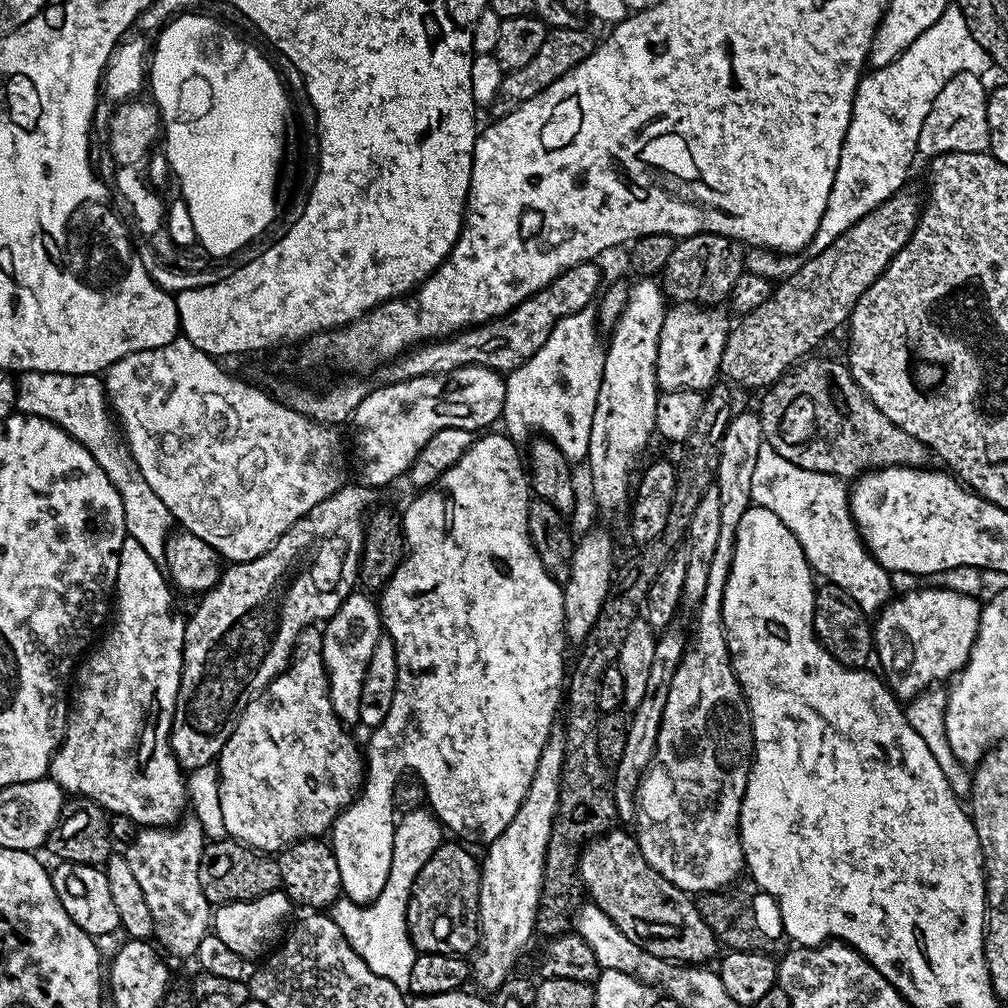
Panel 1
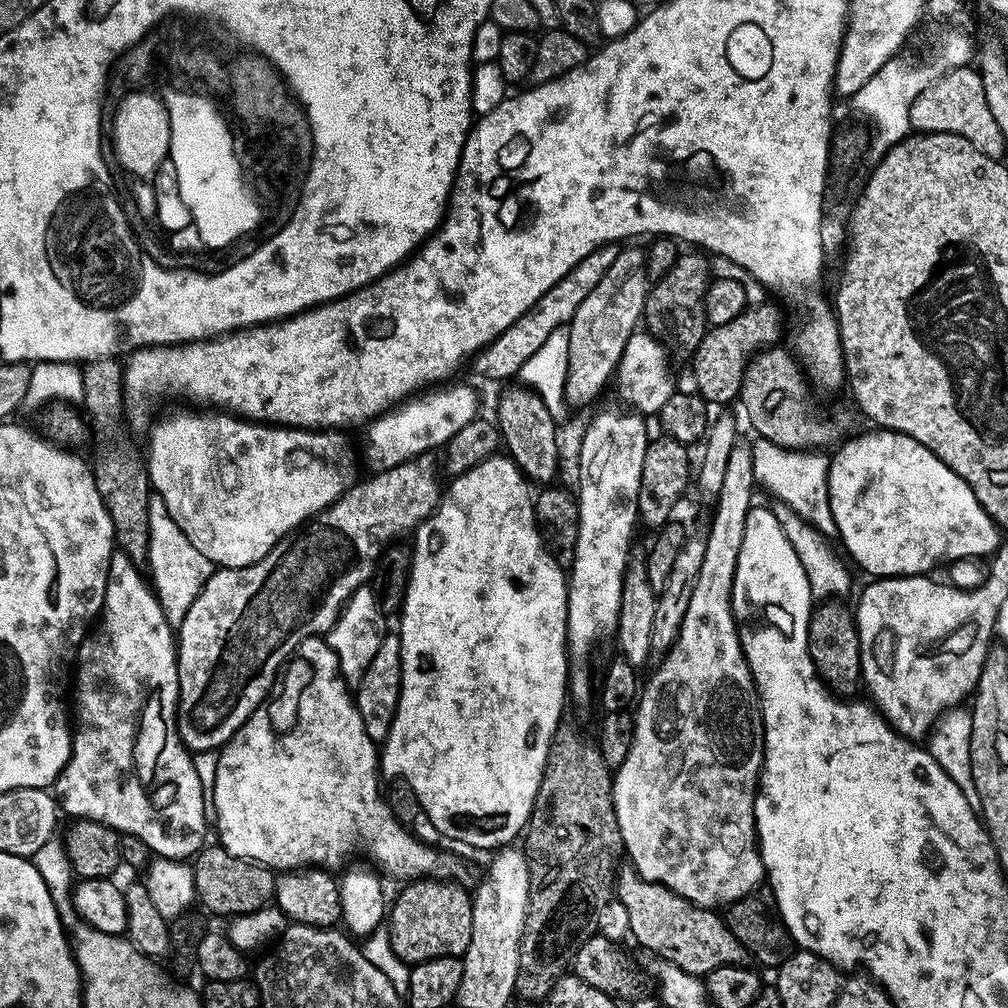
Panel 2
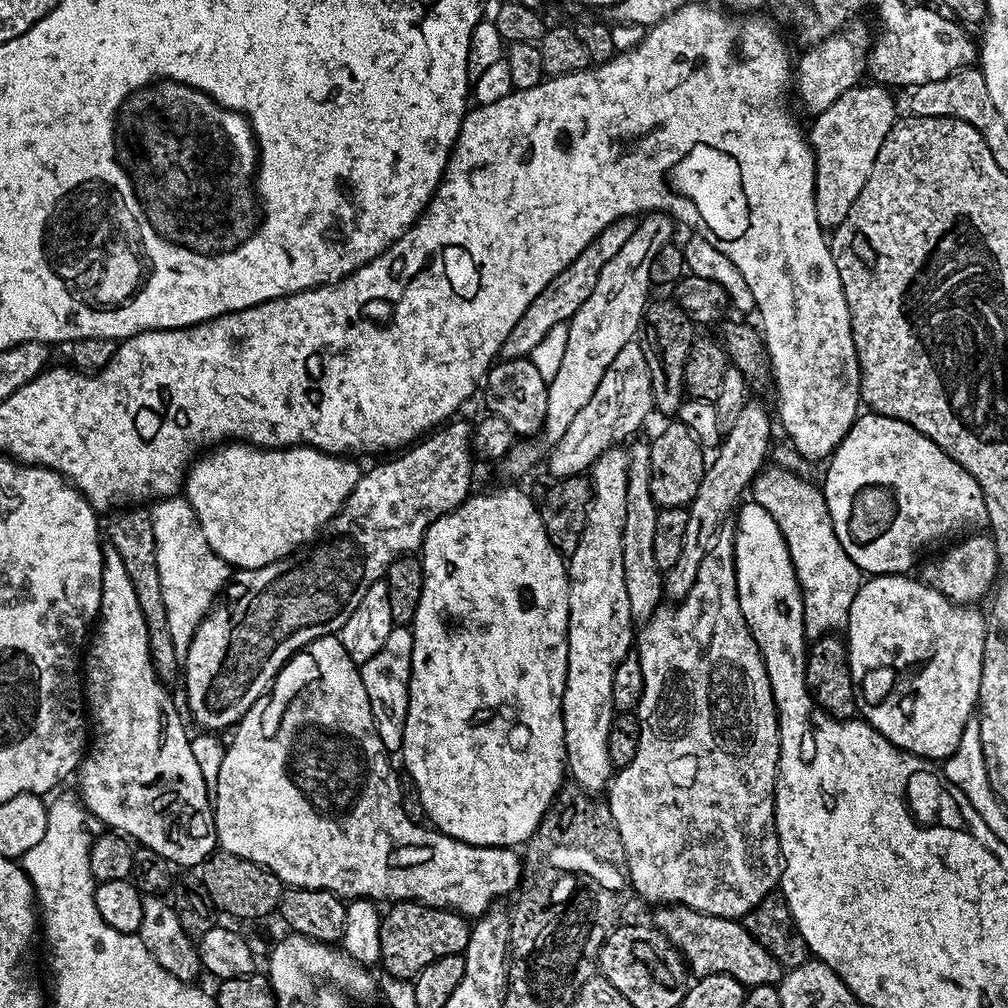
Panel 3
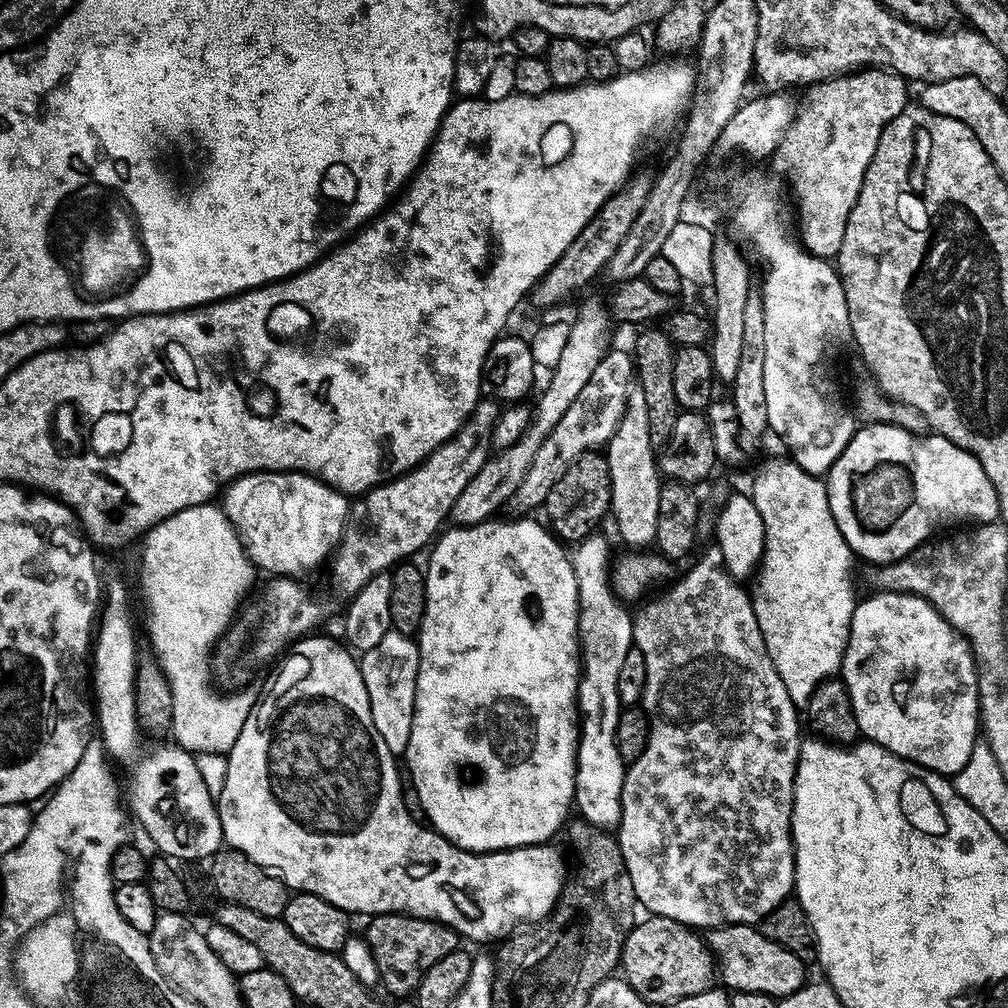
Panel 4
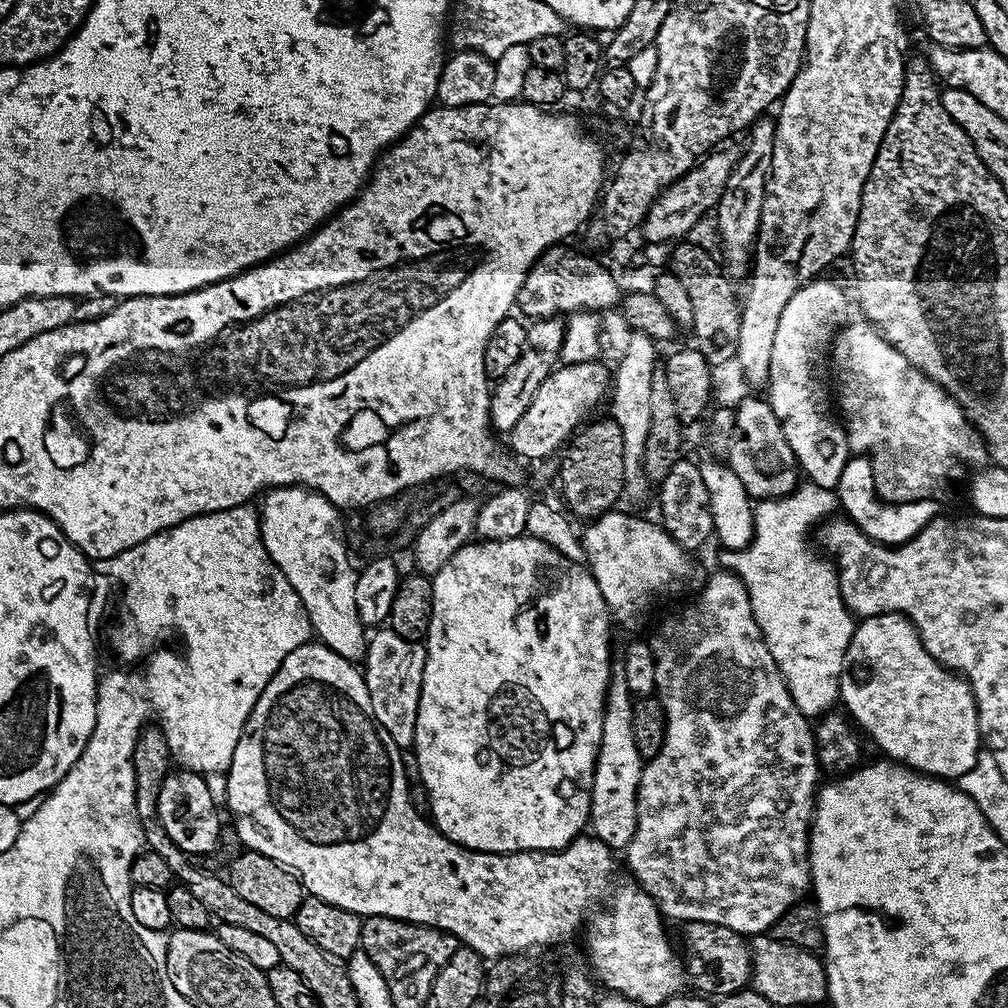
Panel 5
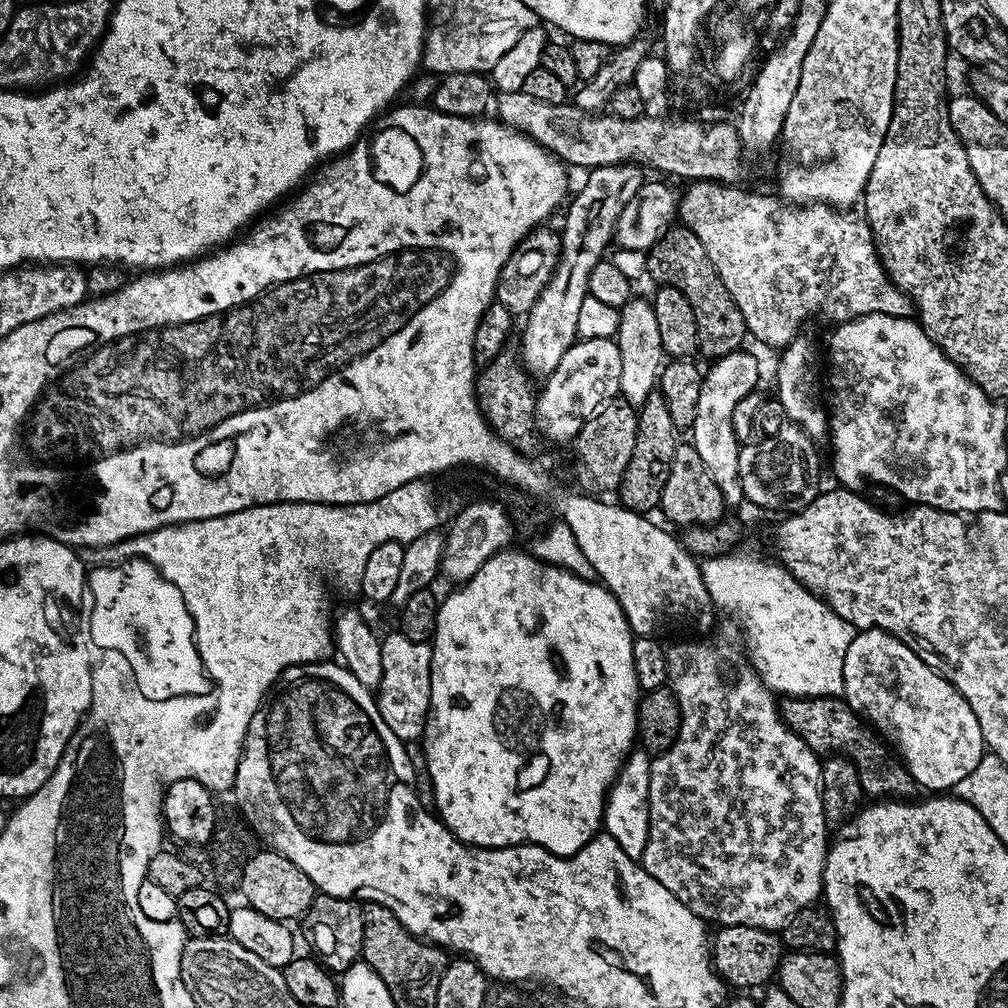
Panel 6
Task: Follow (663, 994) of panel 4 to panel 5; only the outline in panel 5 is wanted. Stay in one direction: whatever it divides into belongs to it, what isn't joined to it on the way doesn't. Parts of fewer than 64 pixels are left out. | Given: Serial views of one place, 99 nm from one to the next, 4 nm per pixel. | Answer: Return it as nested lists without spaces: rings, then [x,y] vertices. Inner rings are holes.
[[[687,921],[684,928],[682,959],[687,979],[697,993],[708,998],[729,996],[745,991],[752,979],[752,949],[741,933],[710,922]]]

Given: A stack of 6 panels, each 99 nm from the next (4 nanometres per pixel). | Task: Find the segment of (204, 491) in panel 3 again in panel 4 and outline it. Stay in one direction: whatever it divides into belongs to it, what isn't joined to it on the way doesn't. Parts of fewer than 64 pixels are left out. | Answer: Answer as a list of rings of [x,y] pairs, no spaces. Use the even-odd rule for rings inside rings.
[[[251,472],[245,476],[239,476],[237,480],[232,481],[227,485],[222,492],[222,507],[228,516],[228,521],[236,528],[236,533],[239,534],[240,540],[244,544],[244,550],[248,553],[253,564],[261,573],[272,572],[273,577],[290,576],[293,578],[303,577],[303,572],[312,572],[320,563],[327,561],[332,553],[336,550],[336,543],[340,540],[340,536],[344,532],[344,524],[348,521],[348,510],[350,500],[345,493],[338,491],[336,488],[331,488],[328,483],[318,476],[310,476],[307,472]]]

